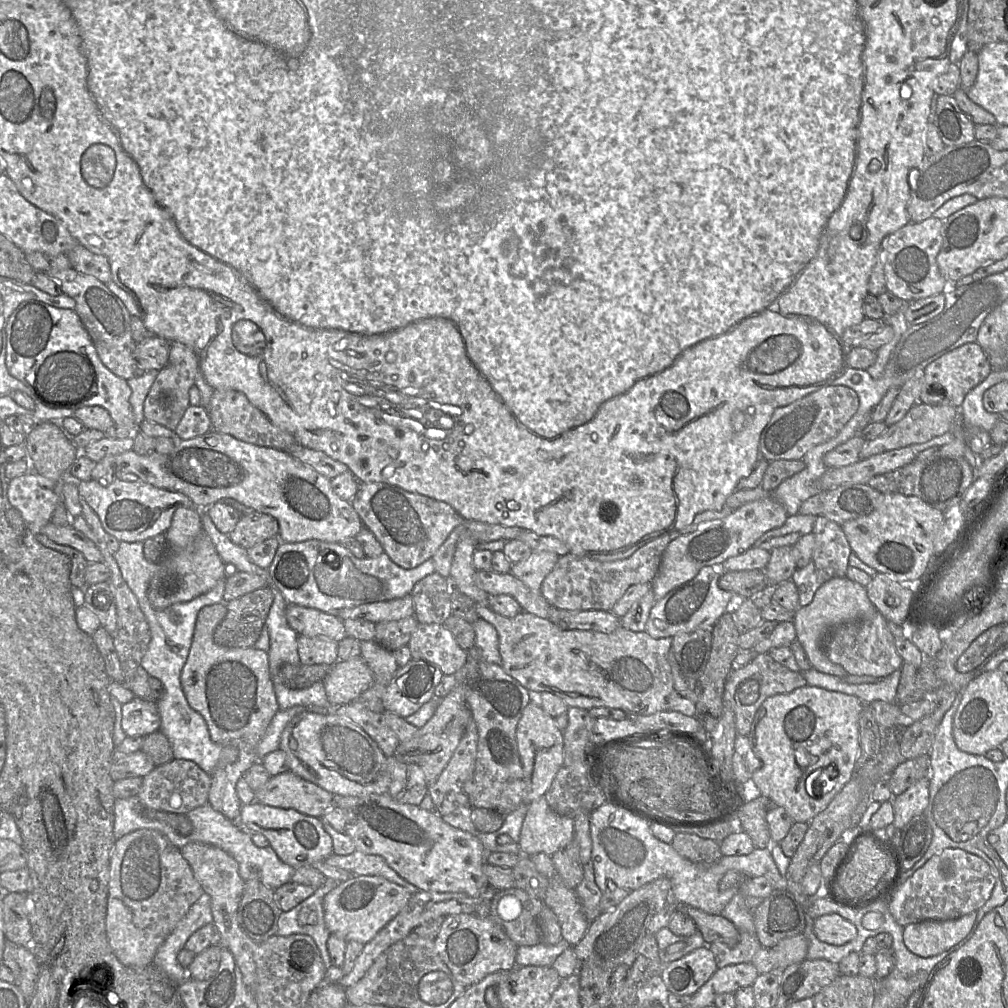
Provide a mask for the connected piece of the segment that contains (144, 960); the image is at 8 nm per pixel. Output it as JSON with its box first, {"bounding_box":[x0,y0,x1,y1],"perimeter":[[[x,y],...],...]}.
{"bounding_box":[106,829,204,967],"perimeter":[[[138,829],[116,840],[110,859],[106,933],[118,960],[129,967],[153,963],[158,948],[204,894],[180,849],[160,832]]]}

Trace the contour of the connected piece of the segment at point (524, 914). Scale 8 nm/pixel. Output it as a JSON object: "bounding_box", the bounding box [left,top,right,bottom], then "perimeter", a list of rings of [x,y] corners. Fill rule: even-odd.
{"bounding_box":[488,887,543,947],"perimeter":[[[517,887],[497,891],[490,901],[488,917],[499,924],[506,935],[518,947],[535,946],[541,942],[538,927],[538,915],[543,908],[543,902]],[[504,896],[515,897],[521,905],[521,913],[514,919],[504,921],[497,912],[498,903]]]}

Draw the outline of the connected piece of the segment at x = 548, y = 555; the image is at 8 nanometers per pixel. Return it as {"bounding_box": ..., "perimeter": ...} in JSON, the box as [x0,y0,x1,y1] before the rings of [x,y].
{"bounding_box":[510,550,559,592],"perimeter":[[[532,550],[526,559],[512,563],[510,573],[531,590],[541,592],[543,580],[553,569],[559,557],[554,552]]]}

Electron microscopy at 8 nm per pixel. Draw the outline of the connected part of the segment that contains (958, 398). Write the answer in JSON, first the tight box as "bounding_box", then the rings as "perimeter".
{"bounding_box":[919,342,991,409],"perimeter":[[[977,342],[963,344],[926,366],[919,402],[932,406],[948,405],[959,409],[967,393],[980,384],[991,371],[988,358]]]}

